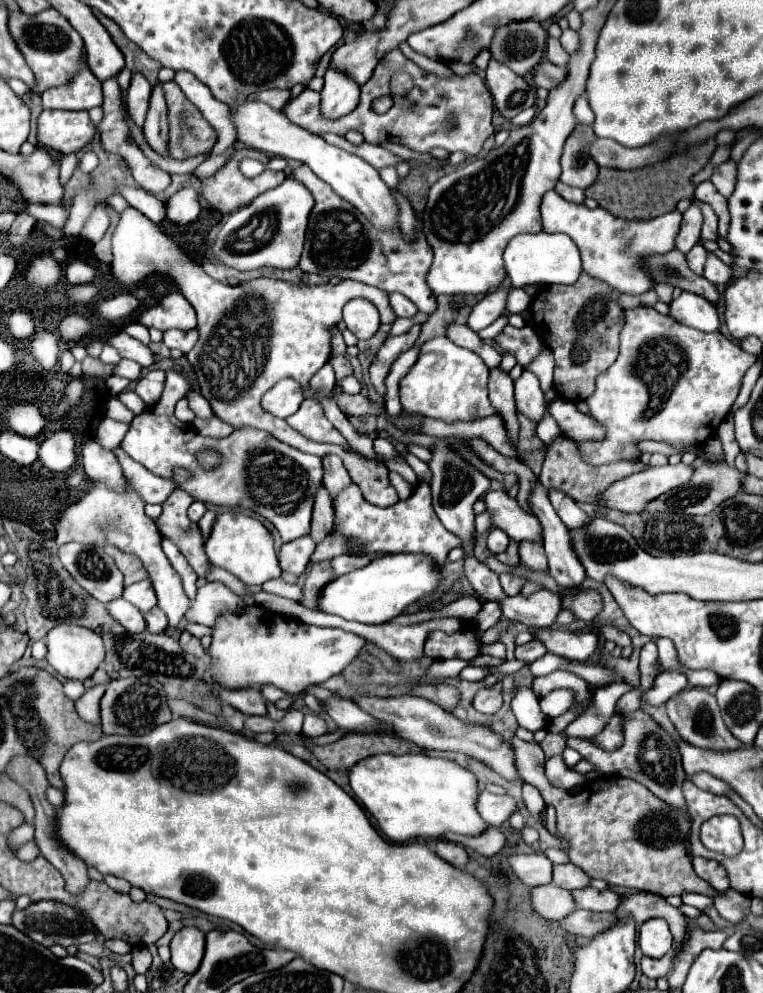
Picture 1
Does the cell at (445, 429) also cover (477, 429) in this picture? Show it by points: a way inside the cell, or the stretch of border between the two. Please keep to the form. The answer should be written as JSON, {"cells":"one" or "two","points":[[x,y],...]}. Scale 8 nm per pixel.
{"cells":"one","points":[[461,429]]}

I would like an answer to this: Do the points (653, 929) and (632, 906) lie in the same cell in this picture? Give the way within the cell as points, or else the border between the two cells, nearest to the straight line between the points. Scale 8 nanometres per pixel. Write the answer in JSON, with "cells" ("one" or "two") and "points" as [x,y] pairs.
{"cells":"two","points":[[640,926],[642,924],[645,924],[648,920],[654,918],[665,920],[668,923],[668,926],[670,927],[673,936],[672,951]]}

